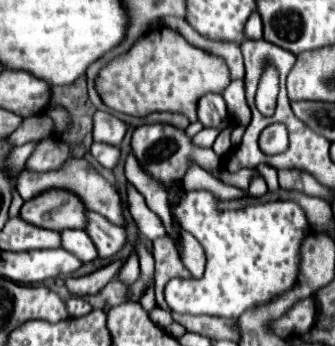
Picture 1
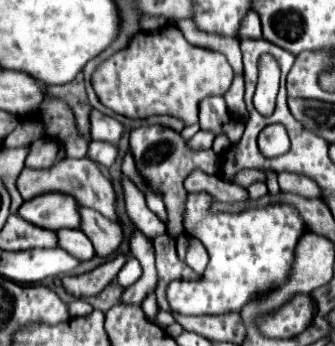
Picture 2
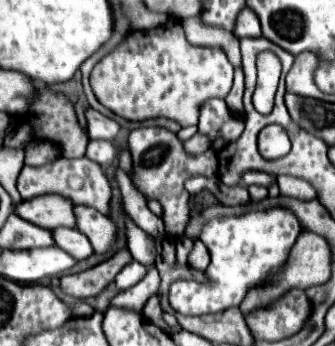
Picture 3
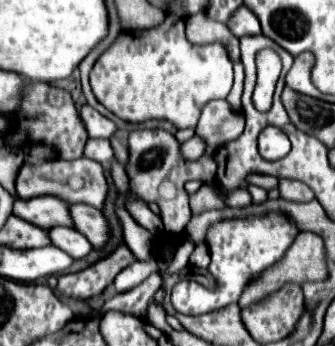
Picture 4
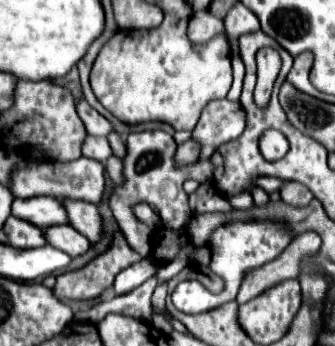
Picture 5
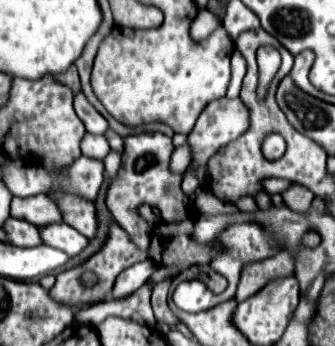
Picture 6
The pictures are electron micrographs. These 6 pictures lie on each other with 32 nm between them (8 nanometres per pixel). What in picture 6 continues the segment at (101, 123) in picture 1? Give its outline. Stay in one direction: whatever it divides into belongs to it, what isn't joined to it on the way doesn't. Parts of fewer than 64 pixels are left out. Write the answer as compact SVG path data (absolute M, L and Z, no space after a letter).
M82 92L76 94L74 102L76 102L78 118L84 122L86 130L88 130L90 134L106 134L106 130L110 128L108 122L106 122L106 118L104 118L104 116L86 100L86 98L84 98Z

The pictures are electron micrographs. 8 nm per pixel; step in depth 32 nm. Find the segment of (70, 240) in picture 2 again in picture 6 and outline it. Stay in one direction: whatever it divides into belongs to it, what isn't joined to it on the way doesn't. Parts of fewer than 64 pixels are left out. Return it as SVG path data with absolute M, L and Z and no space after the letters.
M50 224L48 228L40 228L40 236L44 236L44 244L62 250L68 256L76 256L88 246L88 238L68 224Z

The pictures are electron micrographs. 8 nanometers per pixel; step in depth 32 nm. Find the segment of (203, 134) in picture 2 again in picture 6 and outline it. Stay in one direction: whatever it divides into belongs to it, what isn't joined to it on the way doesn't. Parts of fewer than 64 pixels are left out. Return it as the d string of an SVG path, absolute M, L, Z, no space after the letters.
M184 144L184 146L176 148L174 154L172 154L172 160L170 160L172 172L184 172L190 164L192 164L192 148L190 148L190 144Z

